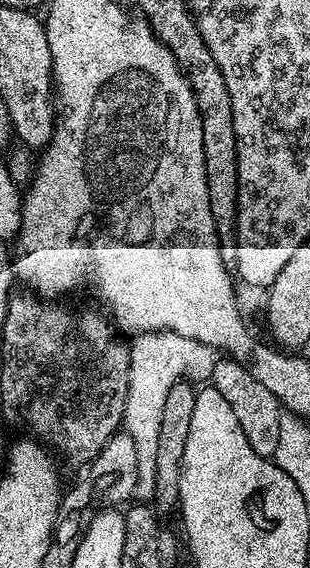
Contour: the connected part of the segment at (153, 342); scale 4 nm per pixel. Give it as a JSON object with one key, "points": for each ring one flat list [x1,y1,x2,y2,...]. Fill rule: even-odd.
{"points":[[144,332,136,335,130,341,129,347,129,394,125,402,122,427,129,434,129,438,133,438,133,446,137,446,137,486,134,499,151,502,154,501,157,484,157,442,165,398,168,397,169,390,180,384,184,377,191,382,210,381,217,352,205,342,181,338,181,334,172,332]]}

